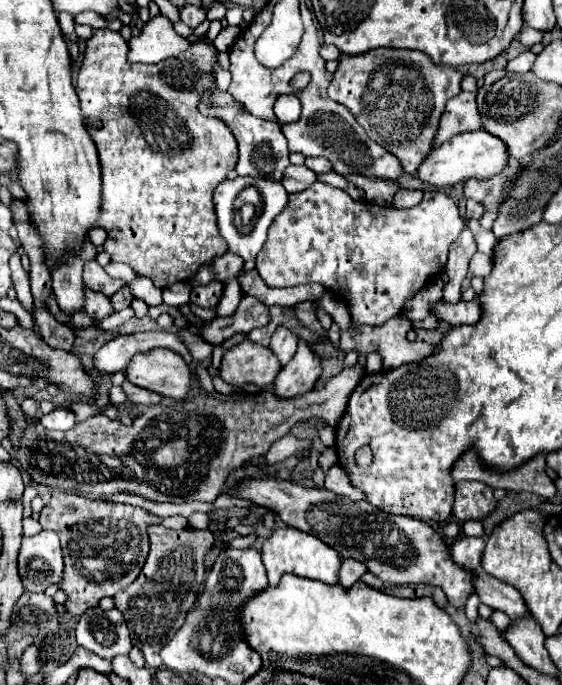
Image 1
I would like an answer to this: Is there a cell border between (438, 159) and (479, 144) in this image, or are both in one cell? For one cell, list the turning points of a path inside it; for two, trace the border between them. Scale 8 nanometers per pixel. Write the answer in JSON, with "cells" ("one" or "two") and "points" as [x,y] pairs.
{"cells":"one","points":[[454,152]]}

